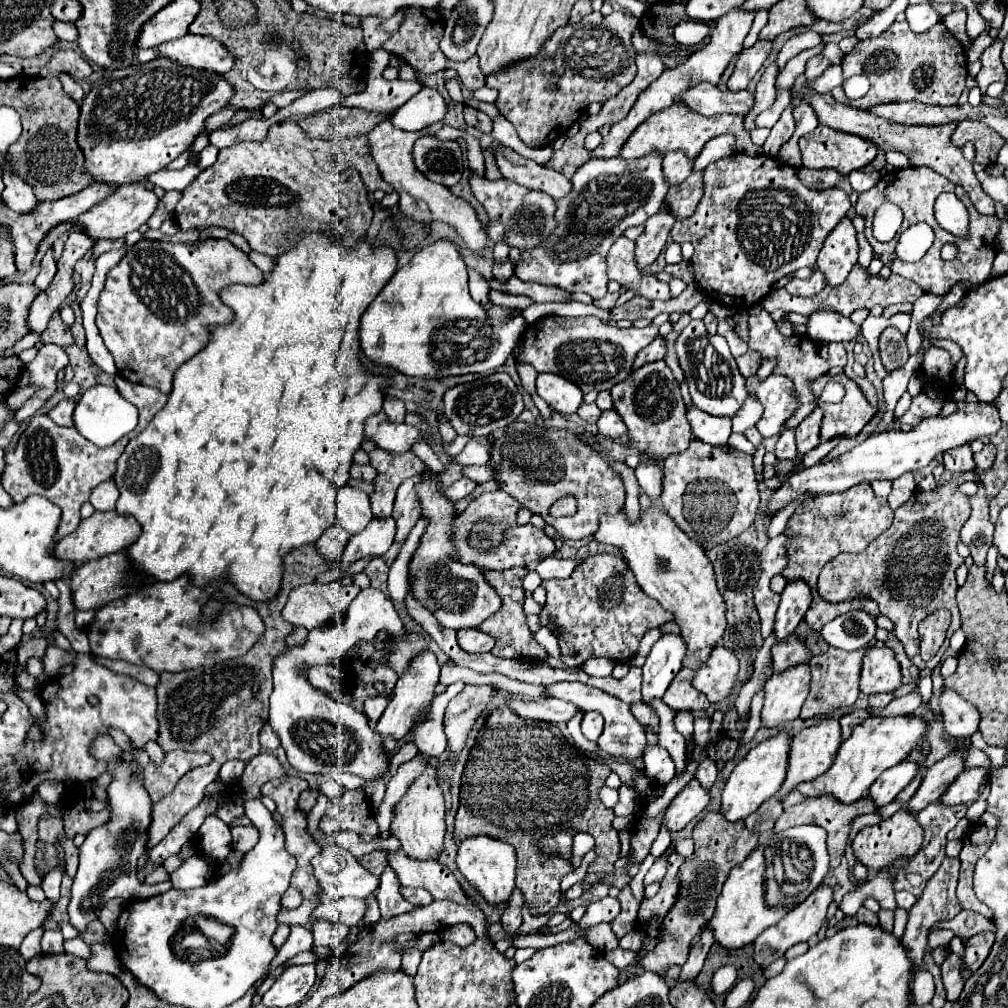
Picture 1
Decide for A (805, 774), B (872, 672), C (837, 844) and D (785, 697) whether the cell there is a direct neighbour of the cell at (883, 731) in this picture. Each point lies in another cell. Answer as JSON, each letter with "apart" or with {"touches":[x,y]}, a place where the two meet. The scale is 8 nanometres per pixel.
{"A":{"touches":[826,770]},"B":"apart","C":{"touches":[836,798]},"D":"apart"}

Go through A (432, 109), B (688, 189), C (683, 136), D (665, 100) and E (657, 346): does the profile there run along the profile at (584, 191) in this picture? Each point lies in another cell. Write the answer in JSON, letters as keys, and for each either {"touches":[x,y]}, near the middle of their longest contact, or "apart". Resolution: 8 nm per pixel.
{"A":"apart","B":{"touches":[666,195]},"C":{"touches":[642,156]},"D":{"touches":[605,158]},"E":"apart"}

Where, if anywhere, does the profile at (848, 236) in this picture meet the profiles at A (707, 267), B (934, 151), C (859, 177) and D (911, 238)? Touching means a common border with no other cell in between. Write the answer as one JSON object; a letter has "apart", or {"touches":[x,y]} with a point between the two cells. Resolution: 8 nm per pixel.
{"A":{"touches":[826,236]},"B":"apart","C":"apart","D":"apart"}

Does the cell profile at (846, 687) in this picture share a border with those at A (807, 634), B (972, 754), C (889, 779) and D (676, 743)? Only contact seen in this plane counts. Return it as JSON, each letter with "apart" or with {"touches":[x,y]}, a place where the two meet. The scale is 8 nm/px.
{"A":{"touches":[822,652]},"B":"apart","C":"apart","D":"apart"}

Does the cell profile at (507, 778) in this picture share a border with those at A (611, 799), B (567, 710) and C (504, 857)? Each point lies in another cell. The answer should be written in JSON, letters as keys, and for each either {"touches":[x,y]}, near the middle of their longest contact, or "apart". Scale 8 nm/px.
{"A":{"touches":[601,800]},"B":{"touches":[529,718]},"C":{"touches":[499,840]}}

